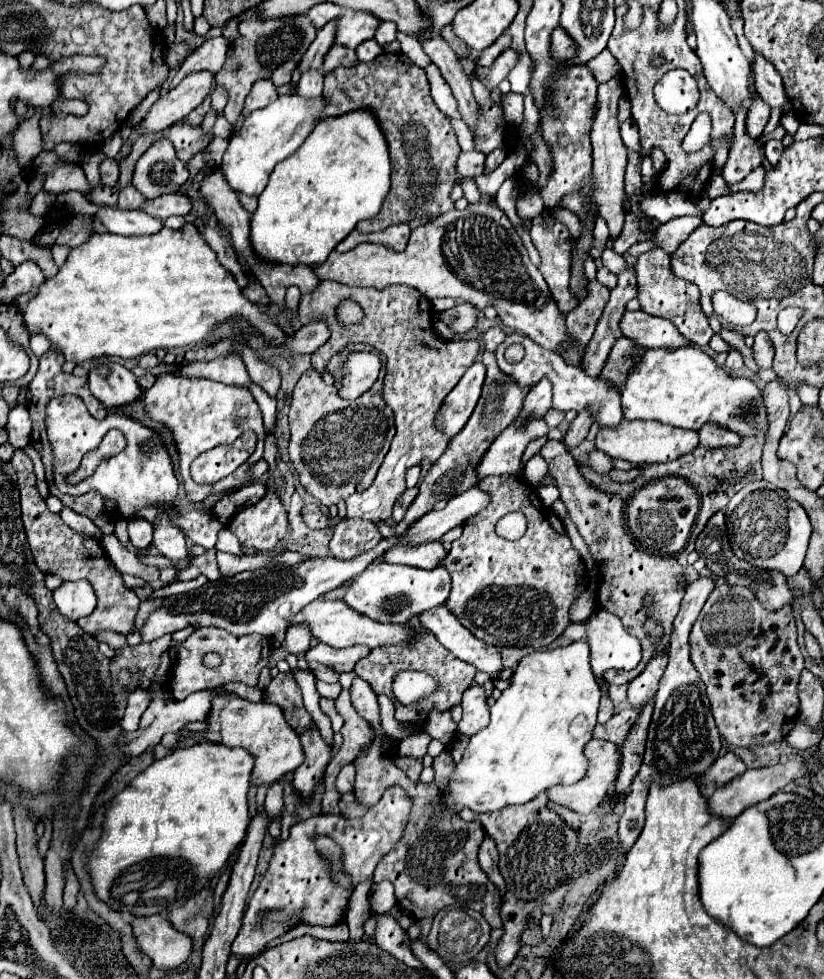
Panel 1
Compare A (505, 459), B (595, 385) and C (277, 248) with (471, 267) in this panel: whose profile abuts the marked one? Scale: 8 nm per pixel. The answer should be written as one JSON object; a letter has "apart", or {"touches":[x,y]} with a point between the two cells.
{"A":"apart","B":{"touches":[534,341]},"C":{"touches":[324,260]}}

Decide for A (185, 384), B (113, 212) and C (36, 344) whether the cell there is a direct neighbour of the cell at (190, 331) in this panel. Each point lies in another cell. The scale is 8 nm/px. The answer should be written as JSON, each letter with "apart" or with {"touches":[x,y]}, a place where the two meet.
{"A":"apart","B":{"touches":[135,235]},"C":{"touches":[44,335]}}

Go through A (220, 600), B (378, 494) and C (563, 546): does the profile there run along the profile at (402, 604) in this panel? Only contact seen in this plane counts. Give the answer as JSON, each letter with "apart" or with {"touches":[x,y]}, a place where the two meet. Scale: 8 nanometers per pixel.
{"A":{"touches":[364,570]},"B":"apart","C":{"touches":[450,581]}}

